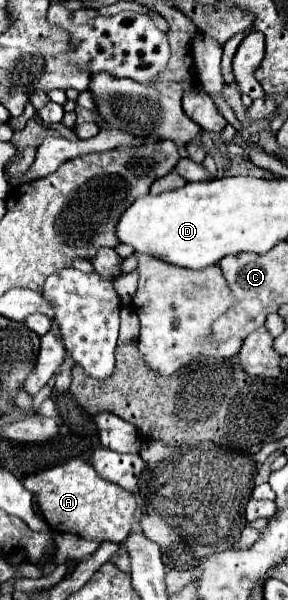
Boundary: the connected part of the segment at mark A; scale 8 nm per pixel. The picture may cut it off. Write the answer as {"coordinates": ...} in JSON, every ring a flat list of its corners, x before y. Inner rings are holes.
{"coordinates":[[71,459,67,465,55,465,27,475,23,485,37,497,45,521,57,533,73,533,91,541,123,541,135,521,135,497,119,485,99,479,93,465,85,459],[63,525,63,527,57,527]]}

